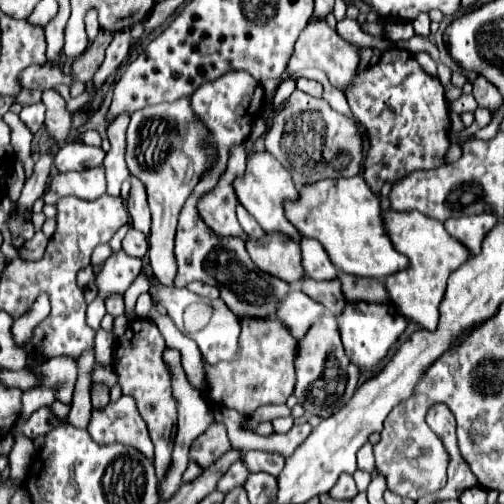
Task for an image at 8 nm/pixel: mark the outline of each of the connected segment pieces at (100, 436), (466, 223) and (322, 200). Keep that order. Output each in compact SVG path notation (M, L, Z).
M121 396L117 402L107 404L103 410L93 410L89 434L101 446L113 442L133 446L153 462L153 444L147 434L147 426L135 408L135 400L129 396Z
M475 214L475 216L463 216L463 218L449 218L445 222L445 230L463 242L467 250L475 256L481 250L481 242L487 236L487 232L499 222L495 214Z
M363 176L339 180L325 178L313 184L303 184L297 190L299 198L283 204L285 216L303 238L315 238L321 242L337 270L355 276L381 278L407 268L407 258L391 246L385 234L379 200Z

